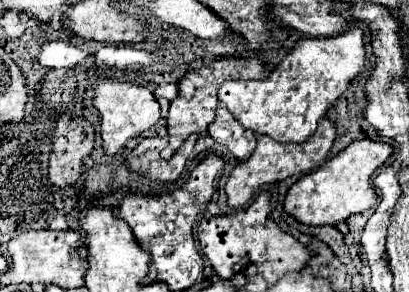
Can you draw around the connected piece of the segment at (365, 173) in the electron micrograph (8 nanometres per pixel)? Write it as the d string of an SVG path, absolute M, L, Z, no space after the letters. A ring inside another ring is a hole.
M371 138L357 140L327 160L321 168L299 178L285 196L285 212L293 214L301 224L325 226L347 220L351 214L365 212L377 202L375 188L371 186L373 172L393 154L393 148L385 142Z

